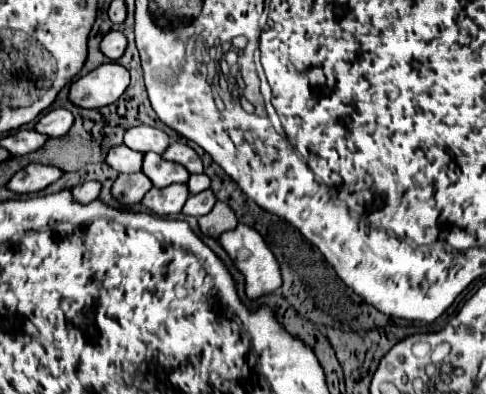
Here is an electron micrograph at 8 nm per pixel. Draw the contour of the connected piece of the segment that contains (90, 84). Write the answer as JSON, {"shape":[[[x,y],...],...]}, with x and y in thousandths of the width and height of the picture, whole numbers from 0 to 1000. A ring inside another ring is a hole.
{"shape":[[[241,155],[204,165],[187,185],[163,195],[142,221],[142,251],[175,277],[204,277],[237,261],[265,221],[270,190]]]}

